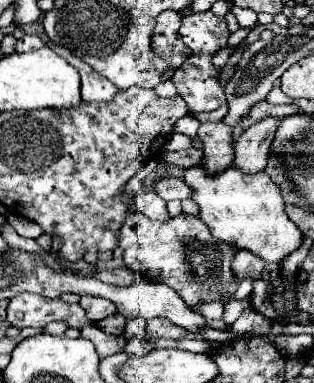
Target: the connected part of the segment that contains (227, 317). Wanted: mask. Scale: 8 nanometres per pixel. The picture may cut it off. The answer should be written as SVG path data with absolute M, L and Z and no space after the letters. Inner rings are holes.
M231 299L227 305L225 305L225 311L223 311L223 323L227 323L227 325L233 325L237 319L239 319L239 315L241 315L241 311L245 309L245 307L249 307L249 301L235 301L235 299Z

